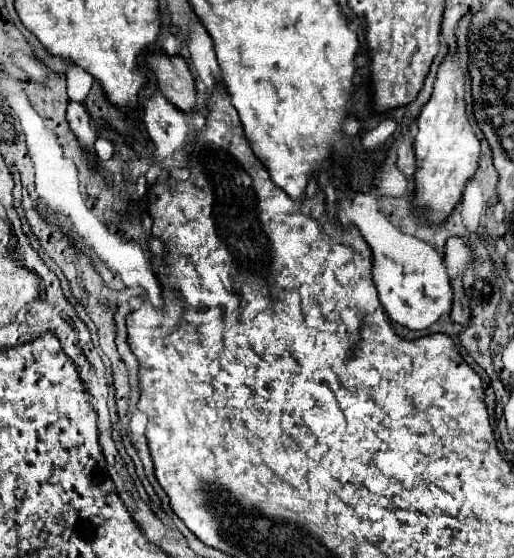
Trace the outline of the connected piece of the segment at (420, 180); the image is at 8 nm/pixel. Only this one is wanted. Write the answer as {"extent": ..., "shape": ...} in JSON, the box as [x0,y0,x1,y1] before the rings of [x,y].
{"extent":[415,49,481,223],"shape":[[[457,49],[451,51],[437,69],[437,79],[433,85],[431,99],[419,113],[415,135],[415,205],[429,209],[429,219],[433,223],[445,221],[445,217],[455,209],[465,191],[465,183],[473,177],[479,167],[481,143],[467,119],[465,109],[465,73],[459,65]]]}

